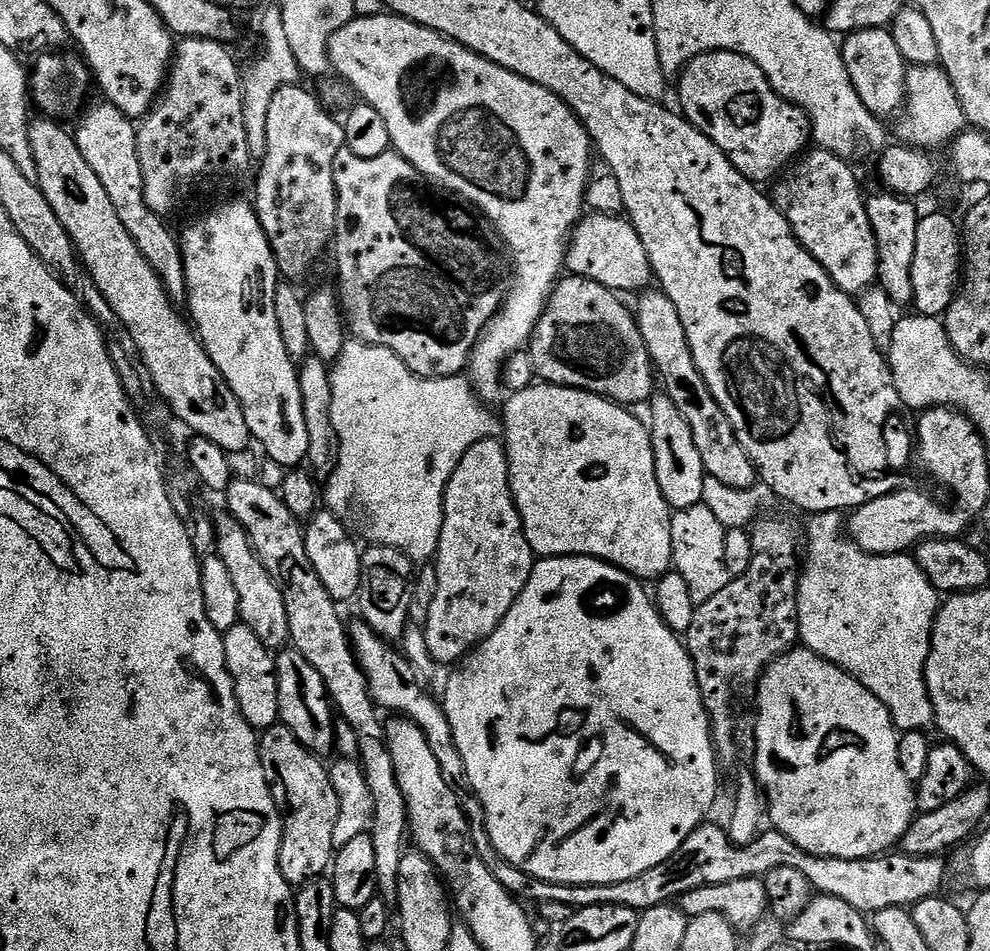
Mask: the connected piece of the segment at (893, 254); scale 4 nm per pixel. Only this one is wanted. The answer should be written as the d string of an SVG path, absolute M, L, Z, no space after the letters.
M879 190L865 199L866 214L870 218L870 226L874 230L874 238L878 246L878 274L876 284L890 297L897 306L911 305L915 298L914 283L911 282L911 267L914 265L915 243L917 241L918 224L921 213L911 199L896 196L887 190Z

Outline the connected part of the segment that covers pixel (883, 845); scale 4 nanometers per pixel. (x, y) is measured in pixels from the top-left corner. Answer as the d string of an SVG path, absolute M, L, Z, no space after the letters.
M797 646L790 652L785 652L783 656L772 661L768 669L760 675L758 683L755 685L756 692L756 764L754 771L756 779L760 782L760 787L764 790L766 801L766 816L771 827L777 832L786 834L794 846L806 850L815 856L825 856L826 858L870 858L887 853L895 849L903 841L906 830L910 830L912 821L918 815L916 806L916 789L914 782L902 774L902 762L898 762L898 746L900 736L896 723L892 721L890 710L862 686L849 672L843 672L838 666L834 666L826 658L814 654L809 648Z

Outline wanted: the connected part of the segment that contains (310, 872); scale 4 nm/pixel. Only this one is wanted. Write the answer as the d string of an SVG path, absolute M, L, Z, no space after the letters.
M277 722L272 728L263 729L260 741L260 761L262 770L266 774L266 782L272 791L276 805L280 807L283 817L284 837L280 847L280 869L286 882L293 886L303 886L310 880L323 877L329 871L334 859L332 835L334 822L338 822L338 794L334 794L334 786L328 777L328 768L320 765L321 762L312 752L300 744L291 730Z

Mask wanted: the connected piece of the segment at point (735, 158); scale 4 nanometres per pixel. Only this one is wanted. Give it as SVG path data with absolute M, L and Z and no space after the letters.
M703 52L686 65L678 77L680 83L680 108L688 120L706 138L710 138L726 154L734 167L757 186L775 181L780 173L809 147L812 130L808 115L789 100L783 100L770 86L766 74L742 54L733 52Z

